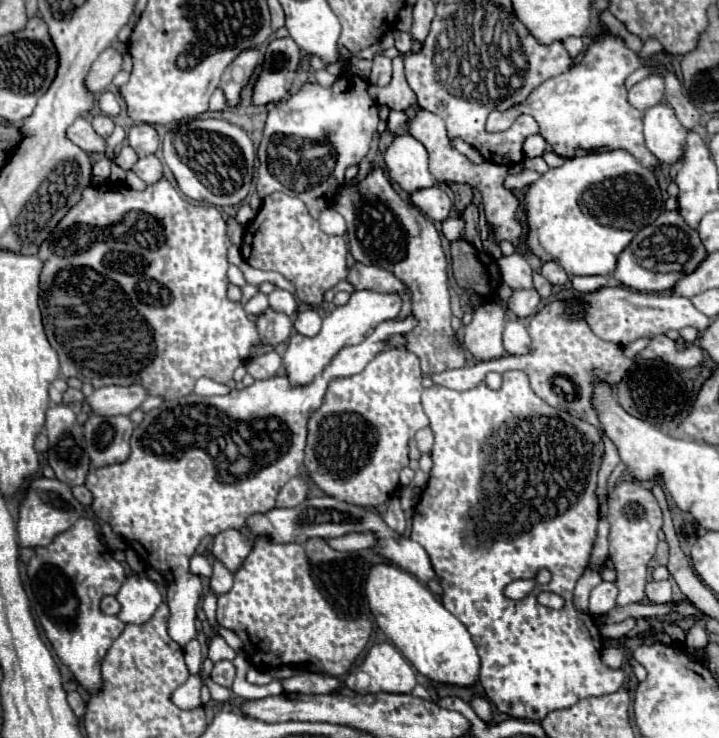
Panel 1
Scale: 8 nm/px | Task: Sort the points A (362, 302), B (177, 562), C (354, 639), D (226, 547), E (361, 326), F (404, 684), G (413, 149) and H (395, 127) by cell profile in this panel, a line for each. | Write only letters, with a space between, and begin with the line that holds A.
A E
B
C
D
F
G
H

